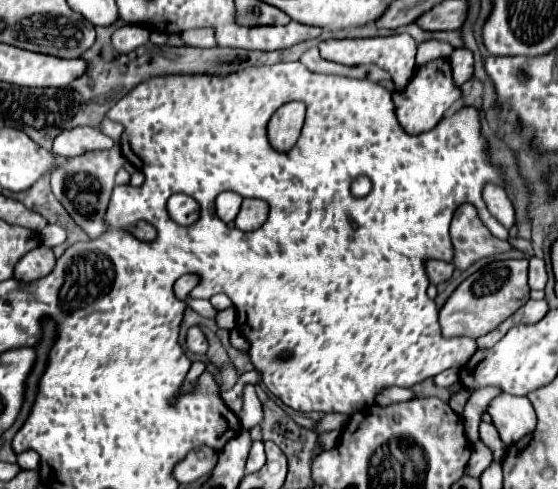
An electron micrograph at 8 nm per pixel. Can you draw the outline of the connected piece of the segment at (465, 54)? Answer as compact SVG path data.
M456 48L450 56L450 64L454 72L454 82L462 86L472 76L472 66L474 66L472 52L468 48Z

